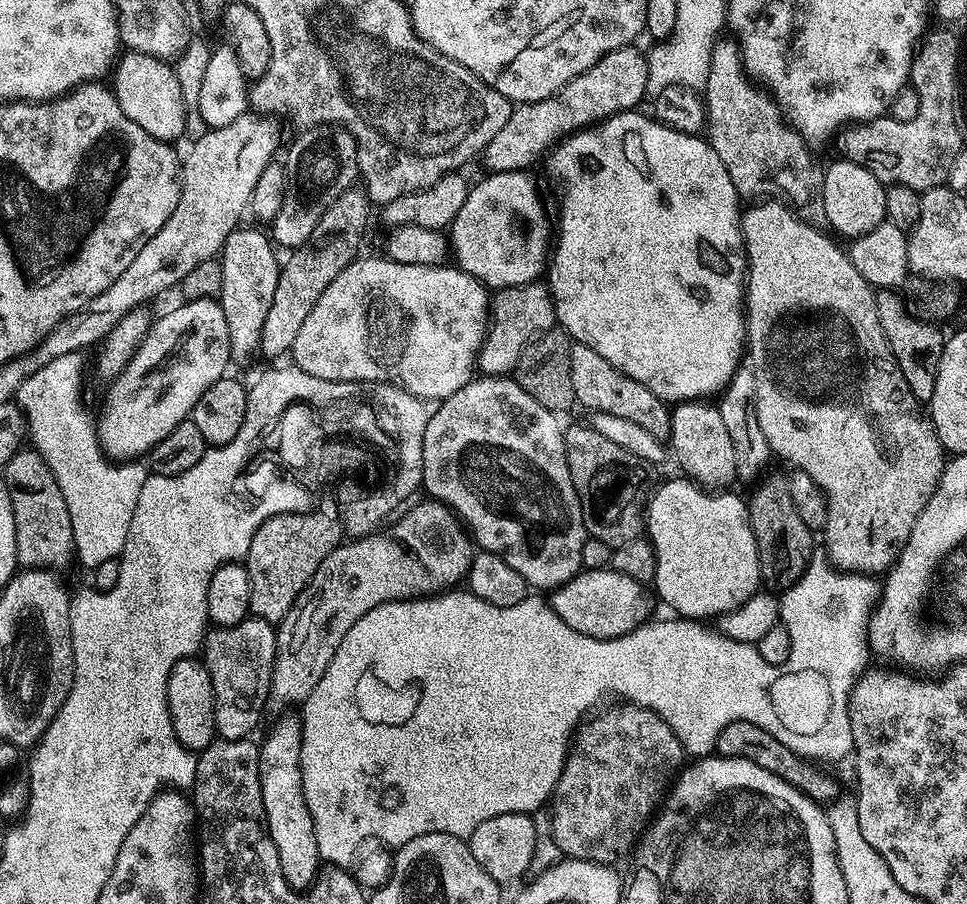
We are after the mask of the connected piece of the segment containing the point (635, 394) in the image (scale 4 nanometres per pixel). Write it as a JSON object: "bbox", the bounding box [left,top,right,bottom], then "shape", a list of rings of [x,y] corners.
{"bbox":[570,343,672,441],"shape":[[[573,343],[570,350],[570,382],[574,386],[576,404],[590,408],[591,413],[606,412],[616,414],[635,425],[642,426],[647,433],[660,441],[667,441],[672,434],[672,413],[669,405],[654,395],[642,382],[634,382],[626,374],[622,374],[602,354],[590,350],[590,346]]]}

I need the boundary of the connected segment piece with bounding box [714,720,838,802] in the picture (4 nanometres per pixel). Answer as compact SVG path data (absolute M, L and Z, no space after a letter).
M745 720L730 722L730 726L726 726L722 734L718 734L714 752L717 756L742 758L746 762L754 762L754 766L762 766L762 770L770 770L770 774L778 774L814 801L828 802L837 795L838 789L830 777L821 775L814 768L808 768L809 763L805 757L790 750L790 746L782 746L782 742L774 738L774 734L766 734L766 730L762 730L762 726L754 726L754 722Z

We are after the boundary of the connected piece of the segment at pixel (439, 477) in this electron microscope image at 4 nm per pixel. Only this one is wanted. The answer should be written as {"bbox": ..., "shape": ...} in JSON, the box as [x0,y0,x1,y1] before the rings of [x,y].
{"bbox":[422,375,589,590],"shape":[[[477,375],[462,390],[450,394],[450,398],[439,401],[433,407],[430,422],[426,422],[426,434],[422,438],[422,487],[433,500],[443,500],[464,522],[475,547],[485,552],[493,552],[502,557],[533,589],[548,588],[555,590],[568,580],[573,580],[581,571],[582,546],[589,538],[586,526],[582,522],[582,506],[578,502],[578,494],[574,490],[574,482],[570,478],[570,466],[566,462],[566,446],[564,445],[564,428],[560,424],[561,417],[550,411],[542,402],[534,402],[522,386],[518,386],[515,378],[507,375],[486,376]]]}

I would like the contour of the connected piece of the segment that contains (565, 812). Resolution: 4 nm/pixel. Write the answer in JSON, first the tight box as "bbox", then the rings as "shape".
{"bbox":[550,702,686,865],"shape":[[[631,702],[620,703],[622,704],[618,705],[617,708],[608,708],[601,716],[594,717],[589,724],[584,722],[579,725],[578,731],[571,741],[570,751],[564,758],[564,766],[559,769],[554,781],[550,797],[551,836],[560,848],[561,853],[565,857],[574,860],[588,860],[595,864],[615,865],[617,863],[616,860],[622,859],[624,855],[627,857],[635,849],[640,837],[644,835],[650,821],[653,819],[654,813],[659,809],[666,793],[669,791],[670,785],[673,783],[674,774],[679,773],[686,760],[684,747],[678,742],[674,730],[670,730],[670,726],[666,726],[666,722],[658,713],[651,712],[651,710],[643,708],[640,704]]]}

